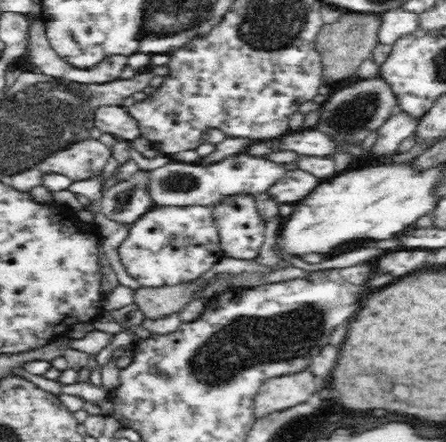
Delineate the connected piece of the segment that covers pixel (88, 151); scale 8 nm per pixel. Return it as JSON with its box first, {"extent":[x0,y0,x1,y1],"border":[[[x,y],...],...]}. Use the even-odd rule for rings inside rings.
{"extent":[39,140,112,182],"border":[[[101,140],[79,141],[39,163],[45,173],[61,173],[73,182],[99,177],[109,163],[112,149]]]}

